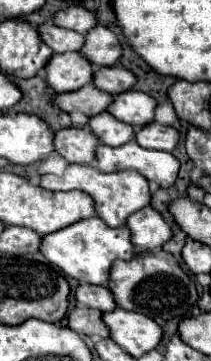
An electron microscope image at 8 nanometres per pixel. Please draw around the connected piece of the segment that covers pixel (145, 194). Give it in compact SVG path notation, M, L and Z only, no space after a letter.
M68 165L62 175L42 175L40 187L48 191L70 191L80 189L94 199L96 217L100 217L108 227L122 227L128 215L136 209L142 209L150 203L150 187L148 179L136 171L112 171L102 173L94 165Z

